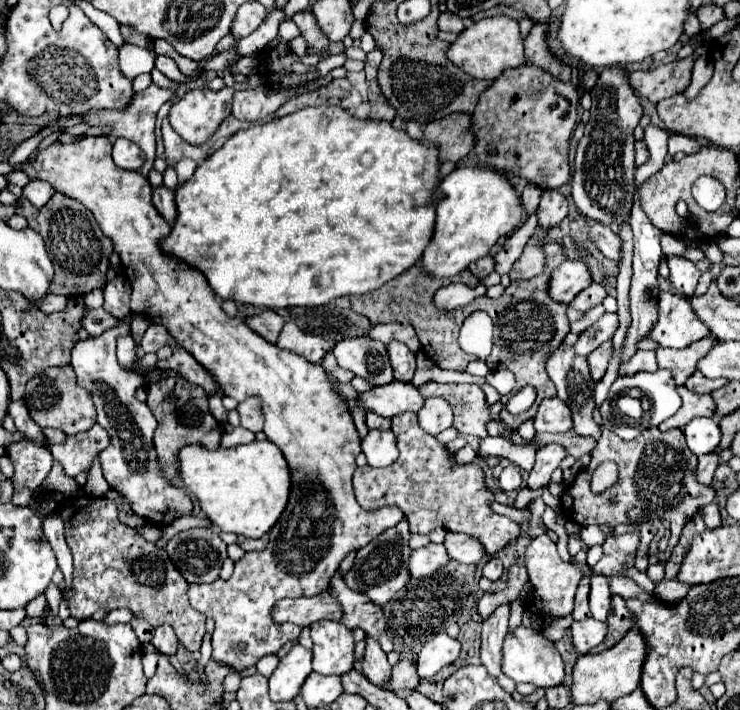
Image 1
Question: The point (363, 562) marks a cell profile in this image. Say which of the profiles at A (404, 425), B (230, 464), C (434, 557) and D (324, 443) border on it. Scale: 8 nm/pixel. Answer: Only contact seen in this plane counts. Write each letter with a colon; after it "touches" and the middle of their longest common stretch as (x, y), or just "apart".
A: touches (408, 526)
B: apart
C: touches (408, 564)
D: touches (379, 534)

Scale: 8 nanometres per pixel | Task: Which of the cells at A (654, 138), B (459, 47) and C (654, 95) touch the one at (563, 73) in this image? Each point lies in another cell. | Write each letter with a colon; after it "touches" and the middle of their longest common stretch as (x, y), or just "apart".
A: apart
B: touches (525, 52)
C: apart

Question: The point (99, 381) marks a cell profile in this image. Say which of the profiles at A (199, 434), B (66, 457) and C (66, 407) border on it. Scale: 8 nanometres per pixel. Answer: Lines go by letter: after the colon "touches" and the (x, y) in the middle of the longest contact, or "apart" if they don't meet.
A: touches (155, 448)
B: touches (108, 436)
C: touches (85, 389)

